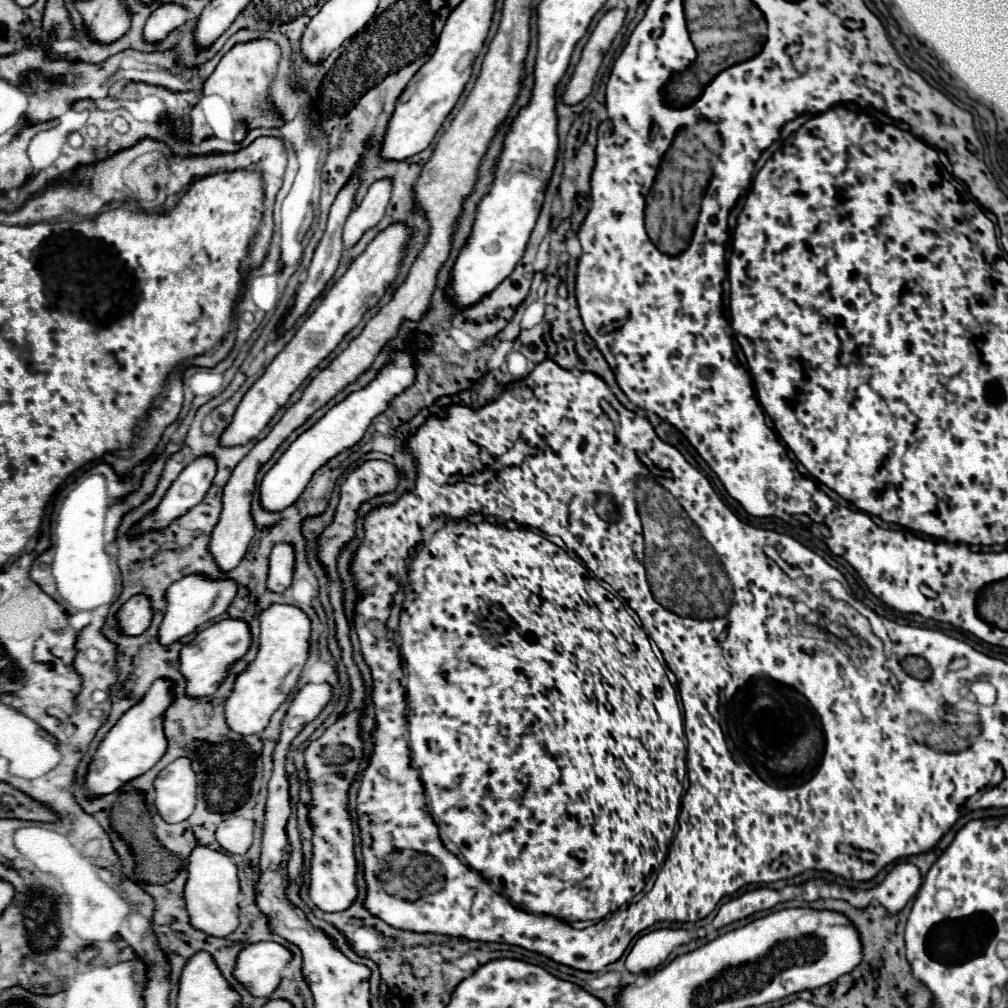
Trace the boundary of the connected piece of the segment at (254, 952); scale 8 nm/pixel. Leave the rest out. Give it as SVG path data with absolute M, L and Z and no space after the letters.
M256 942L244 946L236 956L234 978L252 994L268 998L280 984L280 970L292 954L276 942Z

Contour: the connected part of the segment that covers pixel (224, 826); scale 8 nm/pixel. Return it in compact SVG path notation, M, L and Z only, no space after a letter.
M228 818L216 828L218 844L232 854L246 854L252 846L254 820L248 818Z

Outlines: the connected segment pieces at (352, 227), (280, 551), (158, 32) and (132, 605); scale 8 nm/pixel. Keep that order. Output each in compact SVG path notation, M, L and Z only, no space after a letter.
M378 180L370 186L362 204L354 212L350 212L344 224L344 248L352 248L354 244L358 244L358 240L382 220L390 200L390 190L392 184L388 184L388 180Z
M276 544L268 556L268 580L270 592L284 592L292 584L294 574L294 550L290 544Z
M162 4L152 12L144 26L144 40L150 44L160 44L172 30L186 22L186 10L176 4Z
M134 596L116 612L118 630L126 636L140 636L152 620L152 608L144 596Z

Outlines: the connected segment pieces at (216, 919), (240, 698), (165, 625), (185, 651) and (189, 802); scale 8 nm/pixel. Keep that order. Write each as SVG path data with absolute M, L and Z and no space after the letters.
M194 848L188 854L186 872L188 878L184 884L184 904L190 924L208 936L224 938L232 934L238 924L238 896L240 896L236 864L222 852L210 848Z
M272 604L258 614L258 620L260 646L256 658L246 666L242 674L236 676L234 688L224 702L226 724L232 732L238 732L242 736L260 734L268 726L270 716L296 686L310 648L310 620L300 608L288 604Z
M186 576L184 580L174 582L168 590L166 590L166 610L162 616L162 624L158 628L158 642L162 646L170 646L174 642L178 642L180 638L188 636L190 632L194 632L200 624L220 616L226 612L228 604L232 602L232 596L236 596L236 584L232 584L232 580L208 580L204 576Z
M222 620L198 632L196 638L180 650L180 672L186 680L184 694L188 698L212 696L212 692L216 692L216 688L220 686L220 680L224 680L224 676L228 674L230 664L244 656L244 652L248 652L250 640L252 638L248 632L248 624L244 624L242 620Z
M174 760L154 780L158 814L174 824L186 820L196 806L196 774L188 760Z

